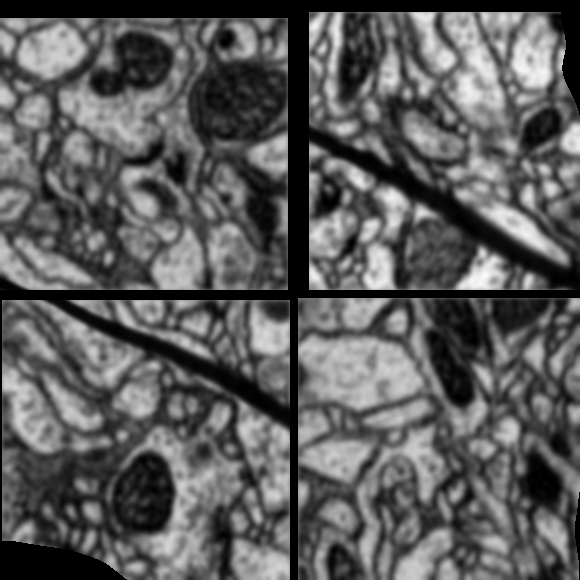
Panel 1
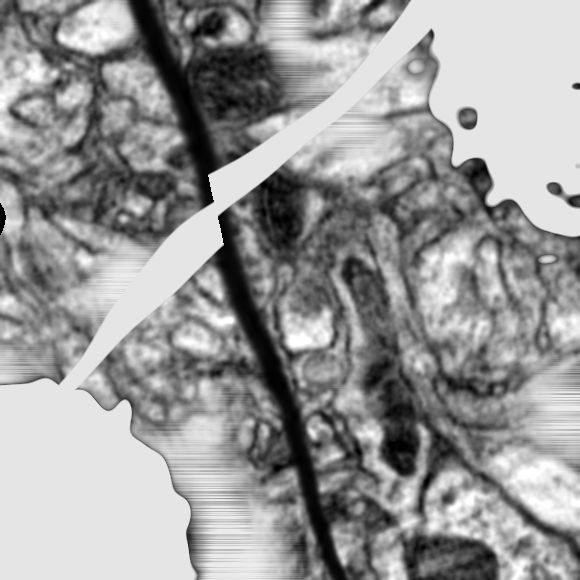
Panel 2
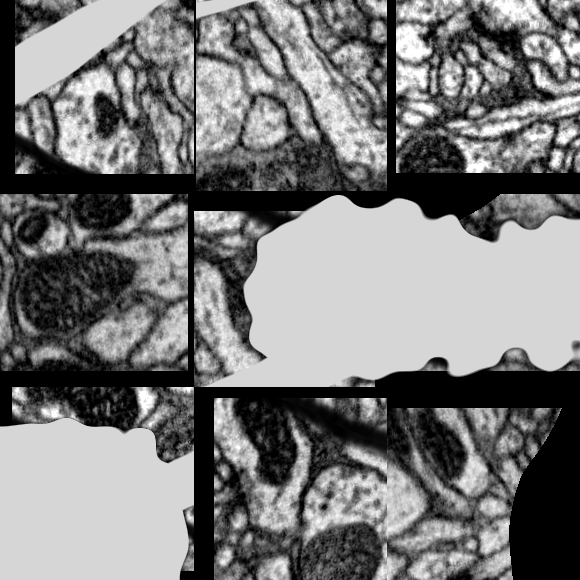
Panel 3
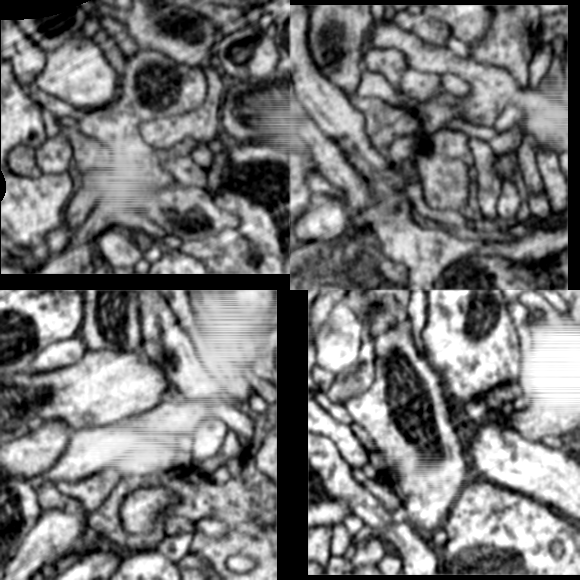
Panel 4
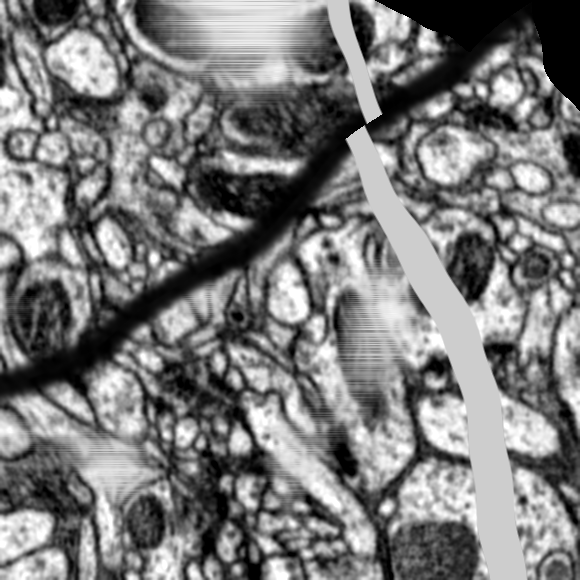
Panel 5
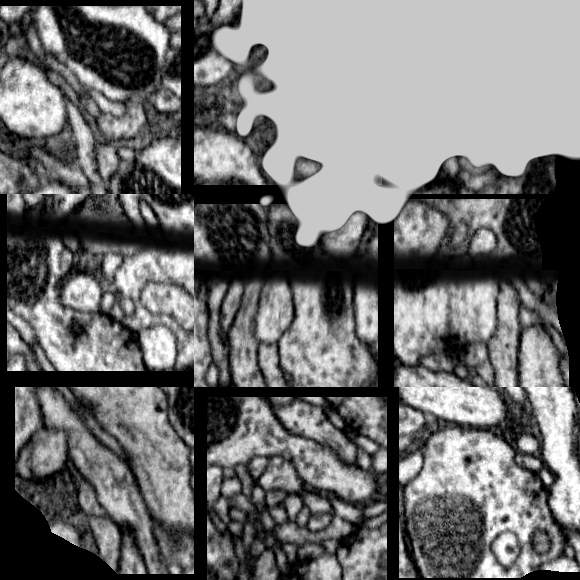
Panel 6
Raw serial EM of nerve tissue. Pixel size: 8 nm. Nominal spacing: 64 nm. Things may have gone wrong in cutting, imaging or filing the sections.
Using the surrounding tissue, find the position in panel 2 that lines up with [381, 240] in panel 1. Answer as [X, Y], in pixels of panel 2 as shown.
[396, 552]

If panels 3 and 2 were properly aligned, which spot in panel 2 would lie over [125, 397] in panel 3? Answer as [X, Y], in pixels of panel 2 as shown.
[298, 200]

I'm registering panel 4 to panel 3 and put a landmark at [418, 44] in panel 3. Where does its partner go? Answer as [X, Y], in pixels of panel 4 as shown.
[460, 151]

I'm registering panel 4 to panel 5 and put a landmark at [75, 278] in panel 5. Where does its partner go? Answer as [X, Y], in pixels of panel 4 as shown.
[359, 9]

